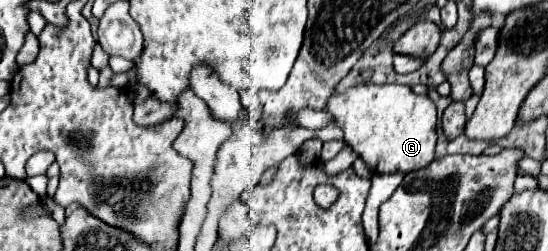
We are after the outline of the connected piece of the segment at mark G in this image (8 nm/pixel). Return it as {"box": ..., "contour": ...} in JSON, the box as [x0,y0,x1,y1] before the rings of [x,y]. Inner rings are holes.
{"box":[324,85,436,173],"contour":[[[354,85],[344,93],[332,93],[324,107],[336,127],[344,131],[344,141],[370,165],[374,173],[416,171],[434,159],[436,147],[436,107],[428,95],[414,95],[406,85]]]}

